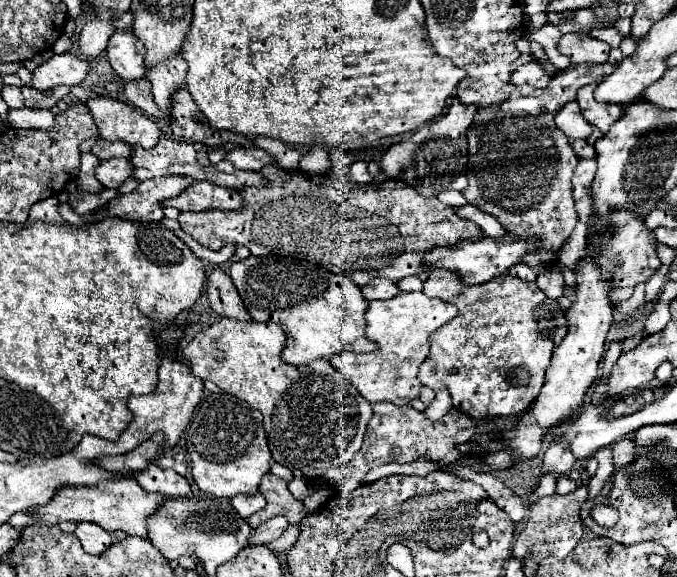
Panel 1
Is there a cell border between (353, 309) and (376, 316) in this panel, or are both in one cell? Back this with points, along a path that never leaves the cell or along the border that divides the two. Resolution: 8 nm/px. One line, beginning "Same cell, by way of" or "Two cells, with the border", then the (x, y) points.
Two cells, with the border (360, 353), (373, 352), (379, 348), (379, 345), (377, 345), (376, 341), (370, 340), (365, 335), (366, 321), (364, 316), (367, 312), (368, 301)

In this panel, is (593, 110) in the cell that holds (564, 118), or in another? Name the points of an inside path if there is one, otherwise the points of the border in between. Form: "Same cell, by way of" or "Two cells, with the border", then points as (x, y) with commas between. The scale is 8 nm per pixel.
Two cells, with the border (576, 100), (579, 104), (579, 107), (581, 108), (581, 111), (583, 112), (583, 115), (585, 116), (585, 119), (589, 121), (591, 125), (594, 126)

